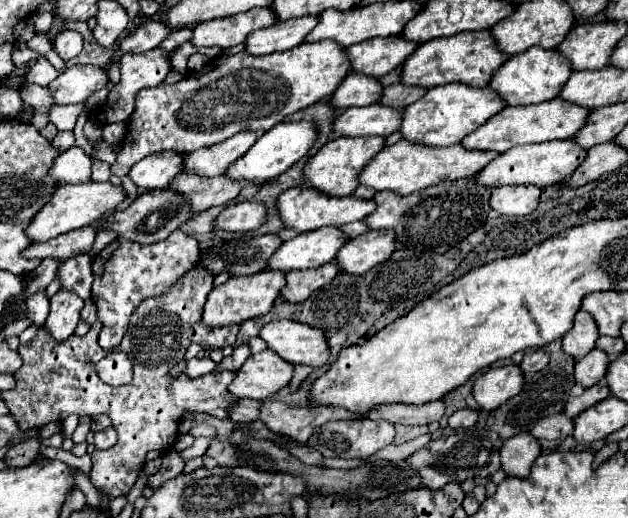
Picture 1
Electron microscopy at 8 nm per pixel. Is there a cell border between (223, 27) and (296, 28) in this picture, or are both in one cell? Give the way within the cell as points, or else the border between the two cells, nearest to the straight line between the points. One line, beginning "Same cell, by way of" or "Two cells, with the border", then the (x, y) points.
Two cells, with the border (243, 44), (248, 34), (251, 34), (254, 30), (272, 26), (277, 21)

